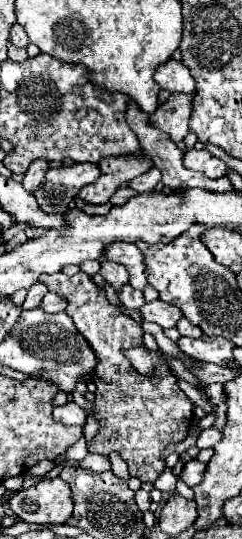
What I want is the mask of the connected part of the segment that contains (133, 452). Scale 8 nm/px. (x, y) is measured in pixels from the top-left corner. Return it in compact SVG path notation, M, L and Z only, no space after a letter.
M79 272L75 276L65 276L61 274L49 274L45 278L41 278L41 282L55 294L63 296L67 300L67 308L65 312L73 318L75 328L81 332L81 336L89 342L89 346L93 348L95 356L97 356L97 366L93 370L93 382L97 386L95 390L95 400L93 400L93 418L99 422L99 432L95 434L95 438L91 438L87 442L87 450L93 454L101 454L101 456L109 456L111 452L119 452L121 458L127 462L129 466L129 474L139 478L141 482L155 482L157 476L165 470L165 466L157 466L161 460L161 452L165 450L167 444L173 442L181 442L187 434L189 428L193 424L193 404L191 400L183 394L183 390L177 386L177 378L169 372L167 366L157 366L153 376L145 376L139 374L131 362L125 358L125 350L133 348L133 346L143 346L143 328L133 322L131 318L123 316L105 296L105 290L99 288L91 276Z

